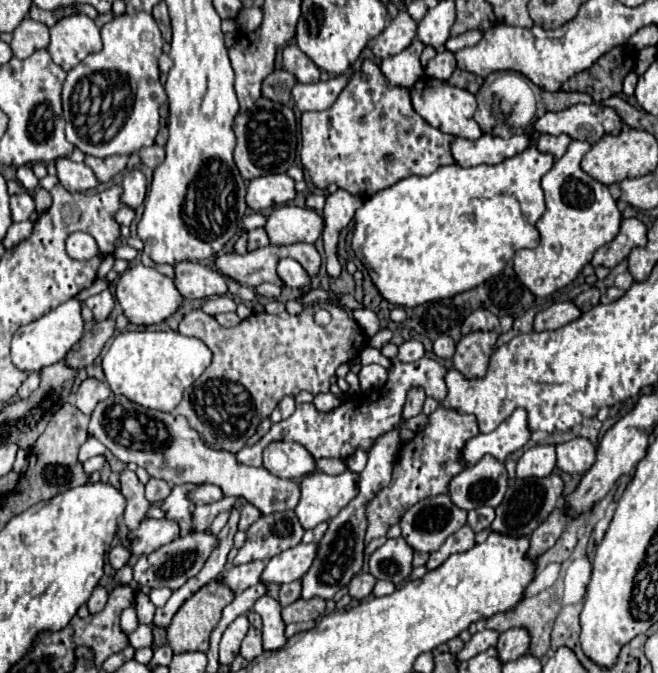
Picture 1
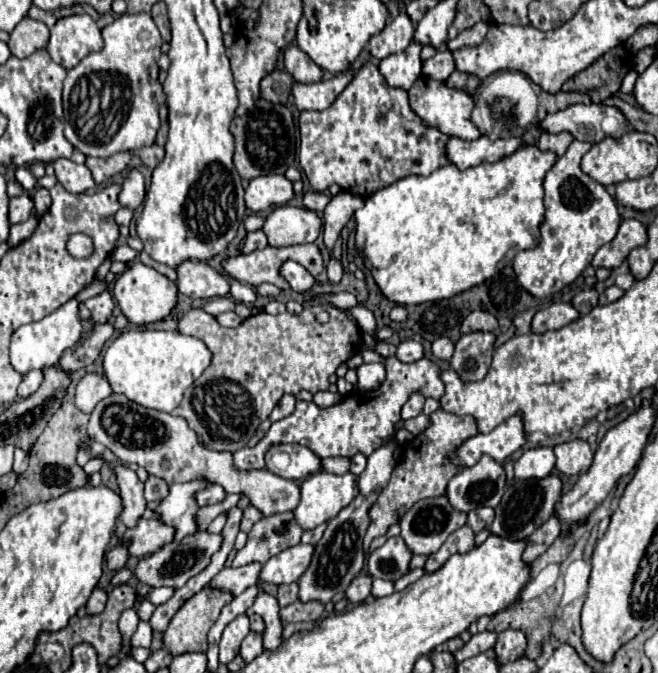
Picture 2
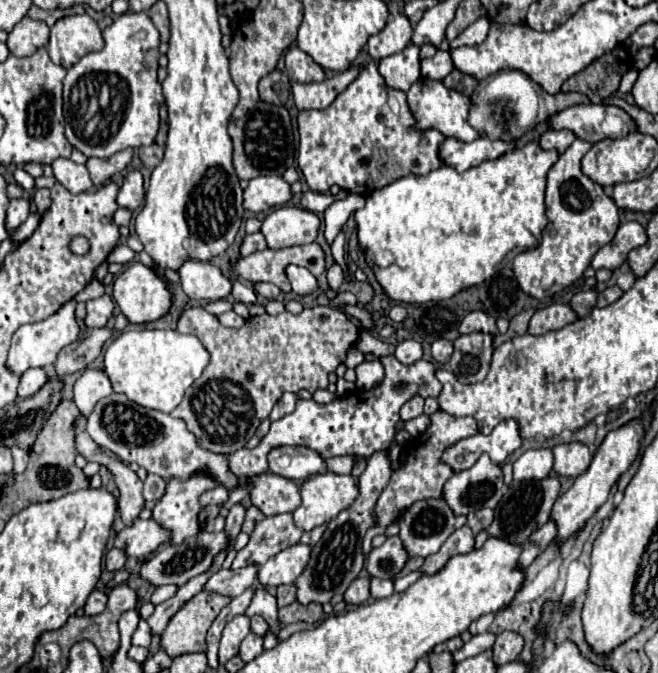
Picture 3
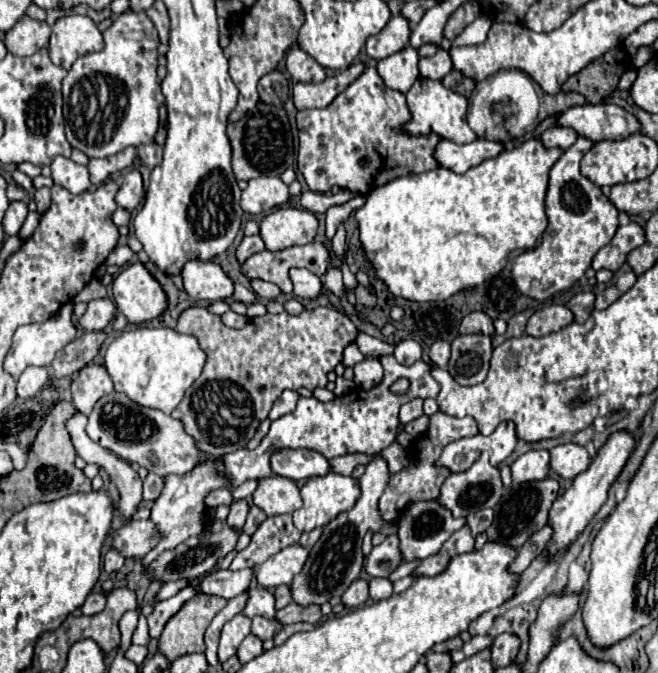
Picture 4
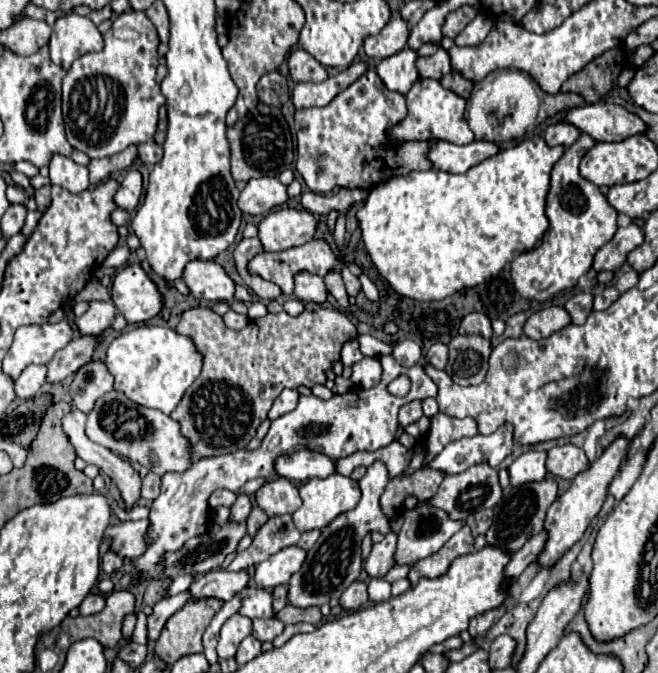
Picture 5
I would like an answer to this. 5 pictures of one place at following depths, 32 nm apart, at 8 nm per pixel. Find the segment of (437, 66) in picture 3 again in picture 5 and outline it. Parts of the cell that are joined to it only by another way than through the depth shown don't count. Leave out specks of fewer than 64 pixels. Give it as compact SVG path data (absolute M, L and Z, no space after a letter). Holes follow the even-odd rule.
M438 48L438 52L434 56L428 58L418 58L416 62L418 72L422 78L434 78L440 80L442 76L446 76L448 72L452 72L452 64L450 64L450 56L444 48Z

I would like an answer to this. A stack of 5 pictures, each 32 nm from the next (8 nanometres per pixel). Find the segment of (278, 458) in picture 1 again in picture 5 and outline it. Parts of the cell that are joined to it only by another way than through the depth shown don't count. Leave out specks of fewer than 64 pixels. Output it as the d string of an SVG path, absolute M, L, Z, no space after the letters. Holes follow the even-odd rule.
M296 450L288 456L278 456L274 460L274 470L278 476L304 482L308 478L326 478L334 472L334 462L320 454L320 452L308 452L308 450Z

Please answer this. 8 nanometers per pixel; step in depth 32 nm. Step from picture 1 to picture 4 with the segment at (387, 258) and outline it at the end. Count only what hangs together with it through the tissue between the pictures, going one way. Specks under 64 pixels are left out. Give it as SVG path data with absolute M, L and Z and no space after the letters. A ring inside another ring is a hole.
M526 140L522 146L504 150L496 158L484 160L464 174L448 168L436 168L424 174L396 178L366 196L366 204L356 210L360 242L376 276L384 282L394 298L412 302L446 300L464 288L472 288L498 274L508 260L526 248L538 246L548 226L544 196L548 172L558 160L560 150L546 150L540 140Z

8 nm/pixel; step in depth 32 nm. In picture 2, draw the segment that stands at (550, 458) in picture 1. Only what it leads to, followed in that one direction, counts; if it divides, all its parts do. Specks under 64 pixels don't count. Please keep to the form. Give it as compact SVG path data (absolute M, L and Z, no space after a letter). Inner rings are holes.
M540 446L540 448L530 448L526 450L514 464L516 478L528 480L528 478L544 478L554 470L554 450L550 446Z

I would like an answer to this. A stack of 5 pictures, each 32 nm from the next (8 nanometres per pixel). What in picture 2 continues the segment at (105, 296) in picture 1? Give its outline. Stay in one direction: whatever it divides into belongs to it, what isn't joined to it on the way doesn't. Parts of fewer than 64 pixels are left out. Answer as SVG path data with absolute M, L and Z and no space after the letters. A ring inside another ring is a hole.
M102 292L102 294L94 296L94 298L88 298L84 304L90 308L94 324L106 322L110 318L112 310L114 310L114 300L112 300L110 292Z

